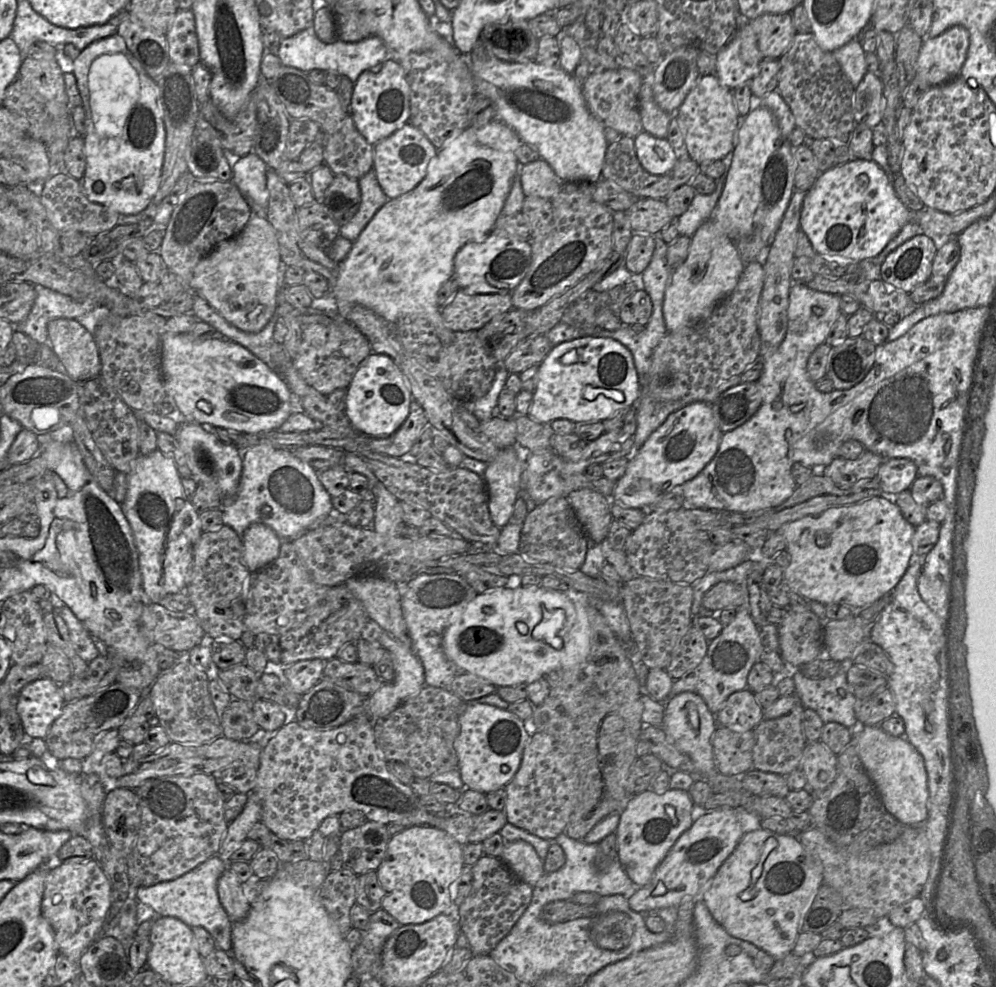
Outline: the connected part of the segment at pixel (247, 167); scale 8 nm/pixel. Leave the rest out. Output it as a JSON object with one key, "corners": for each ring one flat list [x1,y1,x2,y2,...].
{"corners":[[254,152,239,157,232,168,232,182,242,195,265,209,268,206,269,199,267,170,266,163]]}

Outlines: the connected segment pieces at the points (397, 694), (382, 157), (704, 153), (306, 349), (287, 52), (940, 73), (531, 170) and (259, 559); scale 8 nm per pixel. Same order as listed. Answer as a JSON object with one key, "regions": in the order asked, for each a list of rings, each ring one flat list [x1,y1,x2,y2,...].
{"regions":[[[369,620,364,627,361,638,370,642,376,642,384,647,393,660,396,676,391,682,386,682,369,697,369,717,378,720,387,717,404,701,415,697,426,686,425,672,421,660,411,648,404,646,399,641,391,637,375,621]],[[410,123,376,143,373,169,386,196,393,199,413,190,425,178,428,166,437,153,438,149,430,140]],[[716,75,700,76,677,109,676,118,684,136,684,148,698,164,721,160,733,149,739,113,731,90,723,86]],[[351,322,303,325,302,342,293,361,302,379,319,393,328,396,338,388,347,389,362,361,372,353,366,336]],[[309,27,296,35,283,38,277,57,285,67,296,68,306,73,315,69,333,72,349,78,354,84,362,72,379,66,386,58,389,58,389,50,377,36,368,36,355,43,338,39,332,43,324,43,318,39,314,27]],[[955,25,934,38,924,38,917,58,917,73,932,86,957,77,969,48,969,32]],[[542,158,520,166,520,181,526,197,551,200,559,191,562,180]],[[251,524,242,536,244,559,250,572,260,570,272,563,280,553,282,540,269,526]]]}

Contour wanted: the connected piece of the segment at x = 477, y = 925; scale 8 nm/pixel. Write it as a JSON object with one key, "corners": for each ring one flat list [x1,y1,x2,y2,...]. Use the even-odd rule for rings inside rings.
{"corners":[[482,855,472,866,472,888,468,896,458,907,460,931,469,942,474,955,489,955,496,945,510,932,515,923,529,906,533,887,521,880,502,859,489,855]]}

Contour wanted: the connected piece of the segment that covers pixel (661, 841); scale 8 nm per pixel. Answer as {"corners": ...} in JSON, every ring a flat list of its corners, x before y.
{"corners":[[647,789,632,796,620,811,620,820,615,831,618,859,629,878,637,887,647,885,677,839,697,819,695,804,688,791,668,789,657,793]]}

